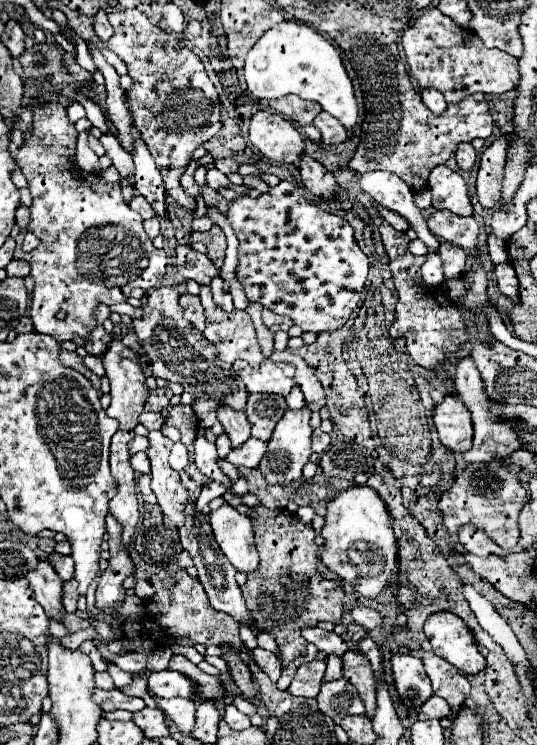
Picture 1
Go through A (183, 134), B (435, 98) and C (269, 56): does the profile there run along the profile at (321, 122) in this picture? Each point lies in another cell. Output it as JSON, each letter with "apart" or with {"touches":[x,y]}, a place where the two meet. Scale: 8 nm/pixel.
{"A":"apart","B":"apart","C":{"touches":[337,119]}}

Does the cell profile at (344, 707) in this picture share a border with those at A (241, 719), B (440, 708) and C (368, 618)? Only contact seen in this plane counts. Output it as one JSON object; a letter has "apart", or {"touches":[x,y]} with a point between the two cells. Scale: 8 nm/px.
{"A":"apart","B":"apart","C":"apart"}

